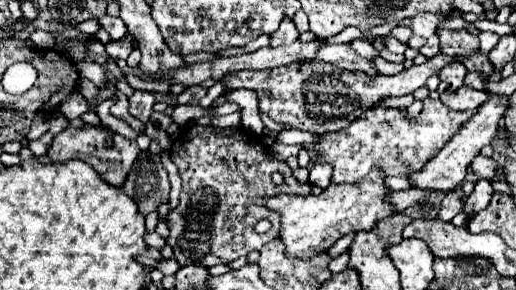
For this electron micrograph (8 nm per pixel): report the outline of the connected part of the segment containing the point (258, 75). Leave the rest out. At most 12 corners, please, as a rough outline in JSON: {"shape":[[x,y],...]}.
{"shape":[[439,53],[391,77],[305,61],[225,75],[253,89],[275,123],[321,135],[345,129],[383,97],[423,87],[451,61]]}

